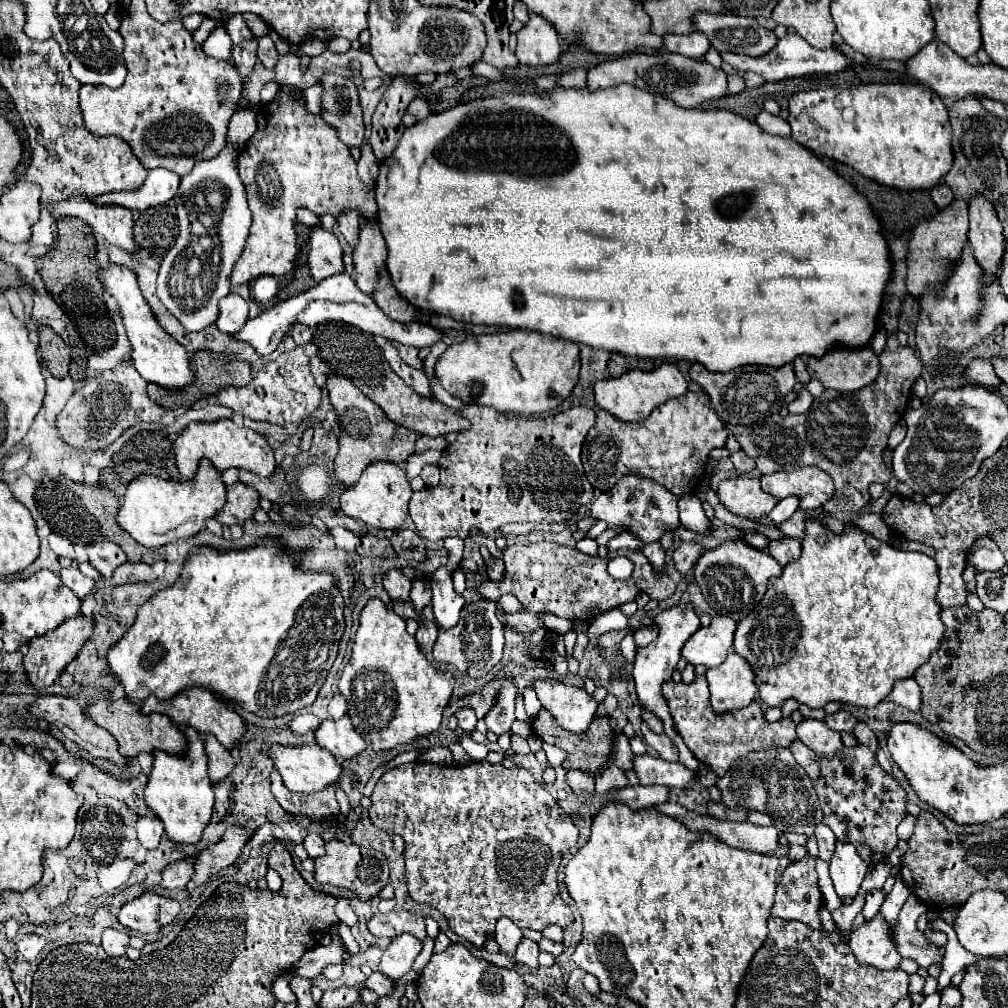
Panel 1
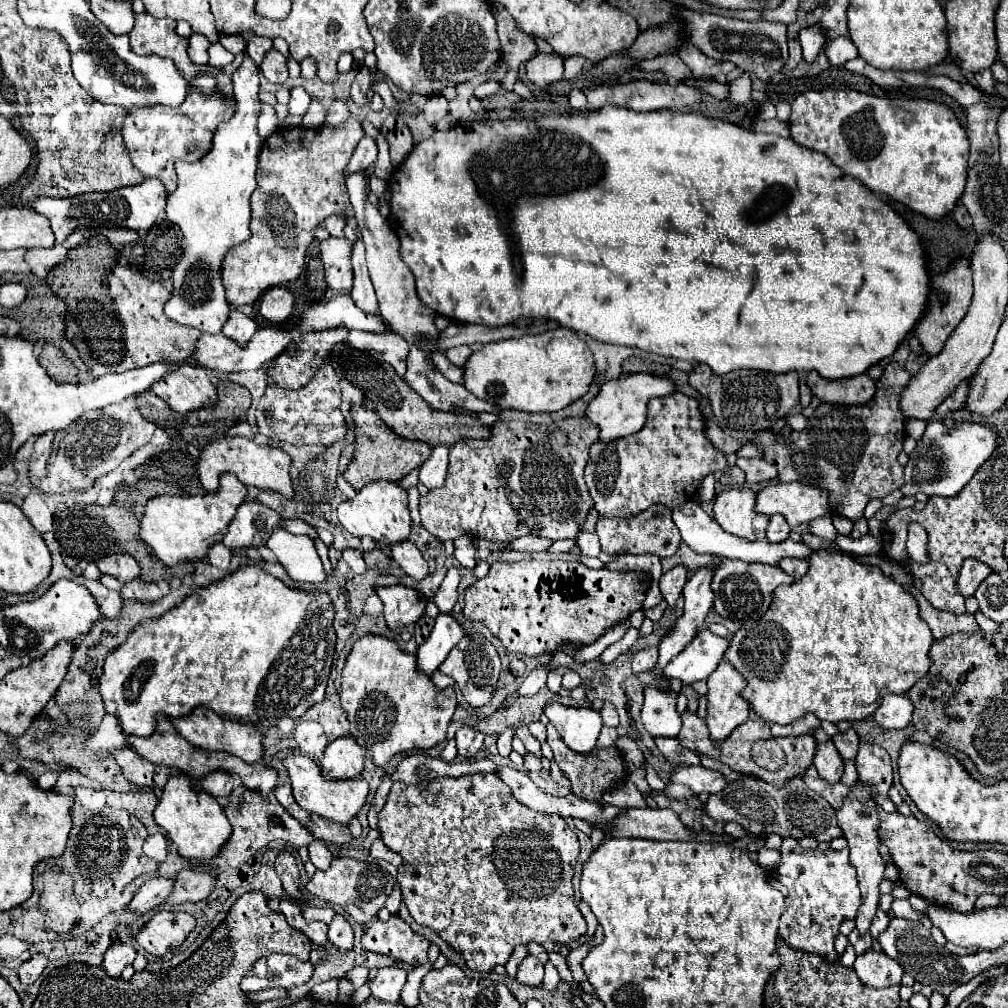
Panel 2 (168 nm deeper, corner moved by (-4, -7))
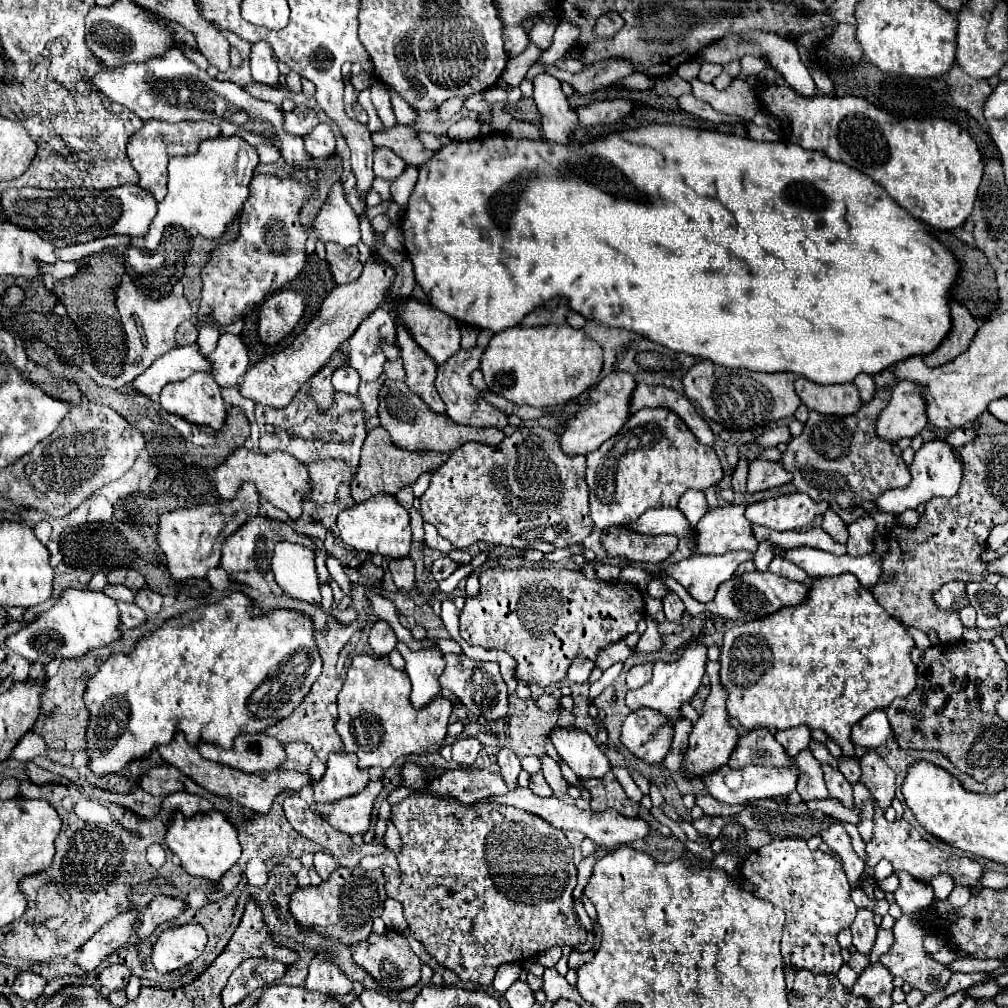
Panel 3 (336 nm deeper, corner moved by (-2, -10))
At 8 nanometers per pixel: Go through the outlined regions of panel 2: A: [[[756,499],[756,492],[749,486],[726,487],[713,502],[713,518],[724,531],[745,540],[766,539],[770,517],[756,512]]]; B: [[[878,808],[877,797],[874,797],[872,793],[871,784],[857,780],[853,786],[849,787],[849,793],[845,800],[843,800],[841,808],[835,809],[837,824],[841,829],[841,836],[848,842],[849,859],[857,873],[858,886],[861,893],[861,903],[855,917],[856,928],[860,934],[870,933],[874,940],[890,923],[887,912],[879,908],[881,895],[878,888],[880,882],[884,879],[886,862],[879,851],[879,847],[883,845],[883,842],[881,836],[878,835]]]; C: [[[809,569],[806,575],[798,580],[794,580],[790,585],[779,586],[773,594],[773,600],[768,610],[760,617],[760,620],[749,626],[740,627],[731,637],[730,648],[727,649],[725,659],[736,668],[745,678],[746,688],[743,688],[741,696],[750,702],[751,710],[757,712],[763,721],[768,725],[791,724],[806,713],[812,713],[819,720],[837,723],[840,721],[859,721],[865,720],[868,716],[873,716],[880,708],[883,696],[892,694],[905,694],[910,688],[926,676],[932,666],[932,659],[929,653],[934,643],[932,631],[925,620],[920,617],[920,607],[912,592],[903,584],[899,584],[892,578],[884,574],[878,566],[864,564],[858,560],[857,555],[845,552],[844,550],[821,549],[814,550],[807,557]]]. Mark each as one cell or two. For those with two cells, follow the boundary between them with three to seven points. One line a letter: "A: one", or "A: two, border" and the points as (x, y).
A: one
B: two, border (878, 906), (871, 919), (869, 932)
C: one

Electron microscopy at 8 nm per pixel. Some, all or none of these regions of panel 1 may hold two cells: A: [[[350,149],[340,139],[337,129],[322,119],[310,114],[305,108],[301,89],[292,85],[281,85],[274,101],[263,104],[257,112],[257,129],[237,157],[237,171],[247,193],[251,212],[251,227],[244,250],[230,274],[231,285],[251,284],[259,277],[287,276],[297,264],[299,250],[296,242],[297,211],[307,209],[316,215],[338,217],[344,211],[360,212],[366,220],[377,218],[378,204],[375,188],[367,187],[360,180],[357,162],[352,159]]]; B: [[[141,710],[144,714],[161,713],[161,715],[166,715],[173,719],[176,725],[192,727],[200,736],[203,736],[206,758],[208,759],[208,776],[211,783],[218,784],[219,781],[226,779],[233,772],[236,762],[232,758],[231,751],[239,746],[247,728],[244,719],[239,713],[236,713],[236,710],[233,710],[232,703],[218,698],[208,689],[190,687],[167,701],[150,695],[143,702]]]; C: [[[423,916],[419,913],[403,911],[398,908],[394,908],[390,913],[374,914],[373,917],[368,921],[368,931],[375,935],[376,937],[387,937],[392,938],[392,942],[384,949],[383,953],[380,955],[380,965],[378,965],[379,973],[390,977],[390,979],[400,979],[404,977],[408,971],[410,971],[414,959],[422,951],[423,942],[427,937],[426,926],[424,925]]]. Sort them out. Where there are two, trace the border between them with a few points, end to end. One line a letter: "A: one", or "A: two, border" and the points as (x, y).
A: one
B: two, border (202, 735), (205, 733), (211, 734), (230, 751)
C: two, border (392, 938), (397, 934), (407, 932), (422, 942)

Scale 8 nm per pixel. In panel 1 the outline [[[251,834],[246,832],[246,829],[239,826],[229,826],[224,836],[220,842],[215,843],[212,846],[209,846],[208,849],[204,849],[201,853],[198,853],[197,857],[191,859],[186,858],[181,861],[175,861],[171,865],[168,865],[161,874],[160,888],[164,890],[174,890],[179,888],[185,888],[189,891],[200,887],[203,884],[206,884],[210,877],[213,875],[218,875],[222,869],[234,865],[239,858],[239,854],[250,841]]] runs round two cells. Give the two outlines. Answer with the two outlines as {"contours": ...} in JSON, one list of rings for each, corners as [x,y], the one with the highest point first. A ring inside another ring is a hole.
{"contours":[[[[229,826],[220,842],[204,849],[192,859],[194,874],[185,889],[192,891],[206,884],[212,875],[216,876],[222,869],[234,865],[242,848],[250,841],[250,837],[251,834],[246,832],[243,827]]],[[[191,858],[175,861],[168,865],[161,874],[160,888],[174,890],[186,888],[190,878],[194,874],[193,860]]]]}

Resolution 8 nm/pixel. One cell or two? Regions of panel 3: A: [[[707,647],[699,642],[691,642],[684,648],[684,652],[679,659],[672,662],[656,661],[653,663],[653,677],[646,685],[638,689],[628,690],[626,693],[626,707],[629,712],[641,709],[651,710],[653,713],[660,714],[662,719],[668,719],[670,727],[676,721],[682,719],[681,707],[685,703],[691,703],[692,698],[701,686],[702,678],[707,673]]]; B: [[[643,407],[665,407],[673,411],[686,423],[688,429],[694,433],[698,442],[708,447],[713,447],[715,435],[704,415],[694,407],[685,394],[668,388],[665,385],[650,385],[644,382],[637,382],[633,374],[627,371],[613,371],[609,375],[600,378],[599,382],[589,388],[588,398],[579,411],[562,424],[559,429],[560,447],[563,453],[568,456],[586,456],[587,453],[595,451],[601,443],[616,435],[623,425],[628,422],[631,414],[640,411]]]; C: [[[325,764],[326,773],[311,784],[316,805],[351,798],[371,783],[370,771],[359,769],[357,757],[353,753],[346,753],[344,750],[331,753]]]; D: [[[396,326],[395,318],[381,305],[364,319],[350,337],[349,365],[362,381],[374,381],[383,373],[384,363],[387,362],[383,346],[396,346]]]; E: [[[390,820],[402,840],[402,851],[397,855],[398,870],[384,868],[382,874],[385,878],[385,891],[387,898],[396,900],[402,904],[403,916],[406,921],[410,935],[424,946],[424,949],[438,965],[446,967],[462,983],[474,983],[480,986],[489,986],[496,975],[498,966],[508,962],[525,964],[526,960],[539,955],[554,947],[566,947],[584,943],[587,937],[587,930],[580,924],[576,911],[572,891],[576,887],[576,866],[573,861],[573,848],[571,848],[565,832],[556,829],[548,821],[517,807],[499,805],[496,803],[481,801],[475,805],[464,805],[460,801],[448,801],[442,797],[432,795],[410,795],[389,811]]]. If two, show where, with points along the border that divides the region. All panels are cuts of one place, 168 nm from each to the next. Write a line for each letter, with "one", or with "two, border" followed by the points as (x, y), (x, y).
A: one
B: two, border (636, 381), (631, 391), (630, 405), (628, 407), (631, 413)
C: one
D: one
E: one

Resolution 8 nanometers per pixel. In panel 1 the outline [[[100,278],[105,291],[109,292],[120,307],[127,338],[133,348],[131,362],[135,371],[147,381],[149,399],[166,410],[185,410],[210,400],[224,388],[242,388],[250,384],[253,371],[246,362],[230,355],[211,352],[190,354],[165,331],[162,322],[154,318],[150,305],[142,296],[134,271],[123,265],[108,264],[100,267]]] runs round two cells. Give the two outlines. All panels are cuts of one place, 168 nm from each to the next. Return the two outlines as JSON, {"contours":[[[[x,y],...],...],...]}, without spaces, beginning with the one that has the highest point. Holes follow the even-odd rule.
{"contours":[[[[108,264],[100,267],[100,278],[105,291],[109,292],[120,307],[127,338],[133,348],[131,362],[135,371],[138,371],[147,384],[152,383],[164,389],[181,391],[191,385],[195,380],[193,369],[191,369],[191,354],[187,353],[186,349],[165,331],[162,322],[154,318],[150,305],[142,296],[134,271],[123,265]]],[[[197,352],[191,354],[191,369],[193,369],[195,380],[181,389],[181,391],[173,391],[172,389],[164,389],[158,385],[149,383],[146,387],[147,396],[157,405],[162,406],[166,410],[185,410],[200,405],[202,401],[210,400],[211,396],[215,396],[224,388],[242,388],[250,384],[253,379],[253,371],[246,362],[238,361],[230,355],[211,352]]]]}

